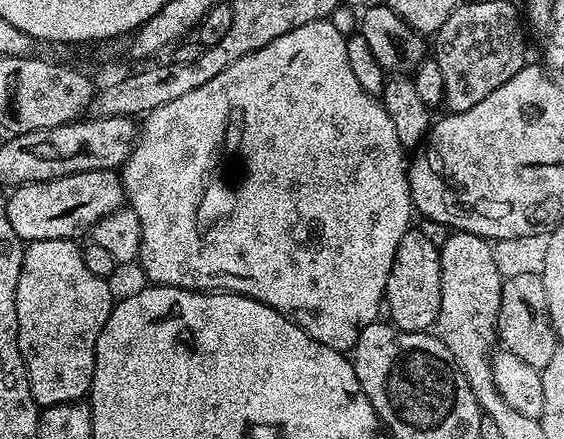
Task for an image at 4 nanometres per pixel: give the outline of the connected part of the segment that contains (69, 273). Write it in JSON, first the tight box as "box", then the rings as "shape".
{"box":[16,239,116,407],"shape":[[[40,239],[31,241],[22,250],[20,279],[16,283],[16,319],[18,320],[18,346],[26,364],[26,374],[34,402],[40,407],[69,405],[85,398],[90,392],[94,374],[96,339],[108,315],[114,310],[116,296],[110,290],[111,282],[100,275],[92,275],[84,263],[83,246],[77,240]]]}

